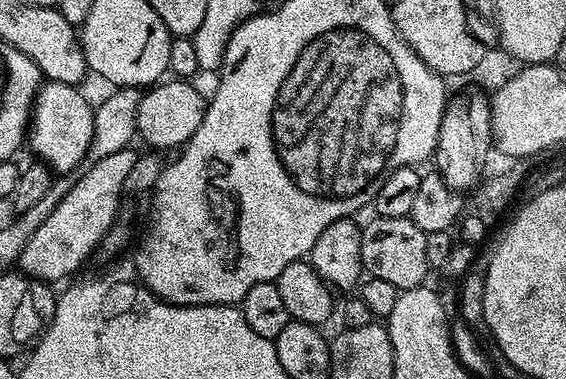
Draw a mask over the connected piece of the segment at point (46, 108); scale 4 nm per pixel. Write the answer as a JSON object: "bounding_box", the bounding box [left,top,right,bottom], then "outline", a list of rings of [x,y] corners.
{"bounding_box":[26,81,94,176],"outline":[[[45,81],[41,85],[36,101],[32,107],[30,115],[30,133],[27,135],[26,142],[32,150],[37,154],[35,156],[49,171],[55,172],[60,176],[68,176],[73,172],[72,169],[79,164],[80,161],[85,161],[88,158],[88,149],[90,148],[90,140],[94,136],[94,109],[93,103],[87,102],[80,95],[81,91],[75,86],[67,86],[65,82]]]}

